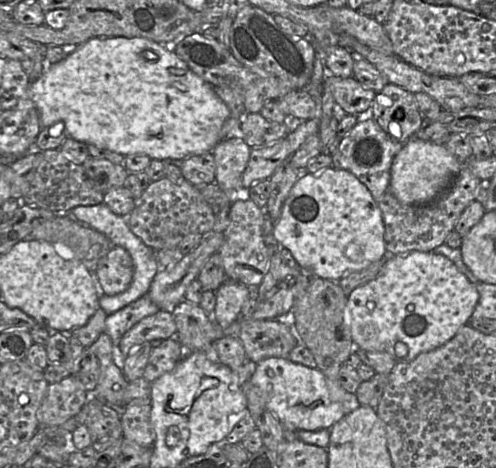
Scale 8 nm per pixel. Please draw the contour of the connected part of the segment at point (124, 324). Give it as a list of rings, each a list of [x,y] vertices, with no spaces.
[[[146,294],[106,318],[105,330],[115,349],[123,335],[143,318],[156,313],[159,307]]]

